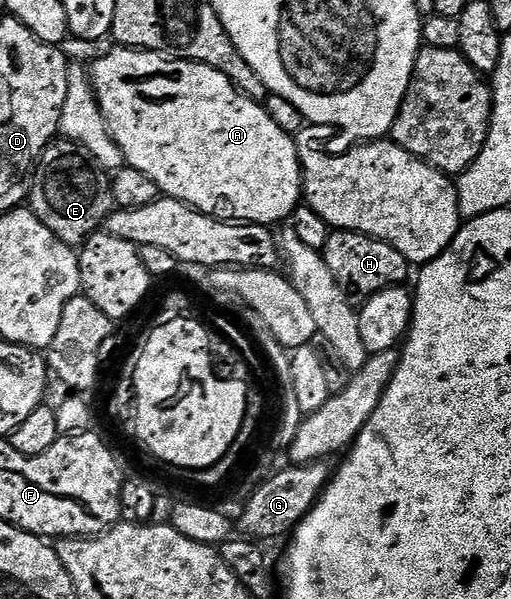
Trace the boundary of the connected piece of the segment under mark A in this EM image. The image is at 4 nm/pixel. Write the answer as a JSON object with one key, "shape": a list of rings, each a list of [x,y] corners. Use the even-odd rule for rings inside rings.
{"shape":[[[114,46],[114,49],[107,56],[102,56],[95,62],[94,76],[96,92],[100,97],[110,135],[120,146],[123,161],[129,167],[148,174],[152,178],[152,182],[156,182],[159,189],[167,197],[183,200],[185,204],[191,204],[196,211],[203,212],[206,216],[215,216],[218,220],[265,224],[267,226],[275,226],[274,224],[280,223],[281,220],[289,221],[295,210],[303,203],[302,162],[298,157],[298,145],[295,137],[291,133],[285,132],[271,118],[269,111],[263,105],[261,108],[256,101],[249,100],[249,98],[254,98],[247,95],[245,91],[242,91],[243,93],[238,92],[239,85],[220,70],[216,70],[207,64],[197,64],[194,60],[167,58],[163,53],[153,50],[135,50],[125,46]]]}

